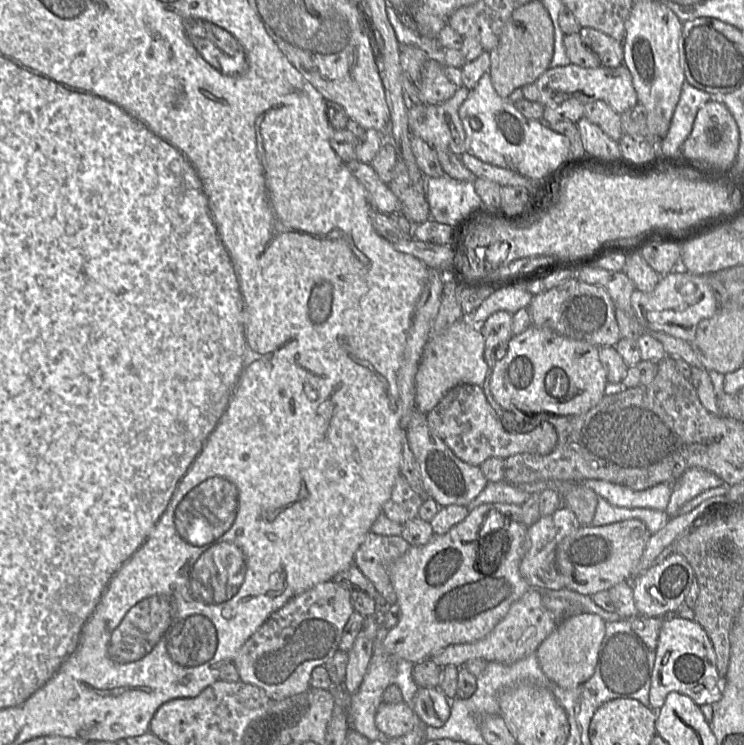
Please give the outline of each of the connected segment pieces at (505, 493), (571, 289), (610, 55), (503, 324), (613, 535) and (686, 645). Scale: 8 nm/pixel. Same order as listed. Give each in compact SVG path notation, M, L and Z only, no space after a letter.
M505 480L487 482L480 494L466 506L468 512L488 503L504 503L522 505L530 496L529 493L508 483Z
M572 278L550 290L534 295L527 307L531 326L550 329L573 340L588 342L597 347L613 346L621 339L615 317L615 305L608 291Z
M581 27L579 36L582 43L597 56L601 66L618 67L623 64L622 42L590 27Z
M497 311L483 324L478 325L484 338L484 357L489 369L494 367L497 361L497 351L505 347L512 335L513 314L508 311Z
M629 519L603 526L581 526L565 537L556 549L556 565L564 578L565 587L583 595L591 596L599 591L608 591L616 584L632 580L632 571L637 565L651 536L646 525L639 519Z
M676 615L665 617L655 651L649 691L650 707L653 710L659 710L670 692L686 695L698 706L713 705L722 698L724 677L718 673L712 642L698 622Z

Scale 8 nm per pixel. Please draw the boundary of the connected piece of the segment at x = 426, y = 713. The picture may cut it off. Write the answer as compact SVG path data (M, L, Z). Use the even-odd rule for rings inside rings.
M419 688L411 706L418 718L430 727L443 726L451 712L451 701L438 688Z

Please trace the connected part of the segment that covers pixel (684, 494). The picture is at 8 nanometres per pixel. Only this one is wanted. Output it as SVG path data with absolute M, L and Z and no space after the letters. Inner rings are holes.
M689 468L679 479L672 483L672 494L665 512L669 518L676 517L686 502L703 491L723 484L723 480L705 469Z

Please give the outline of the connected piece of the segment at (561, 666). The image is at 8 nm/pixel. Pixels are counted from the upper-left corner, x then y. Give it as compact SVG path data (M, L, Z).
M579 612L564 619L535 651L541 670L563 689L577 687L594 673L604 635L605 621L599 615Z

